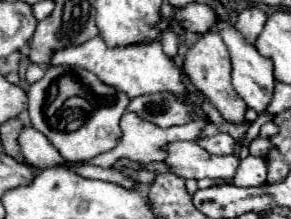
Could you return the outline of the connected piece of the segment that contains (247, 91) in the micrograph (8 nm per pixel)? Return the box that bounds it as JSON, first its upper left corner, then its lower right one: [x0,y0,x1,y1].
[217,20,275,114]

